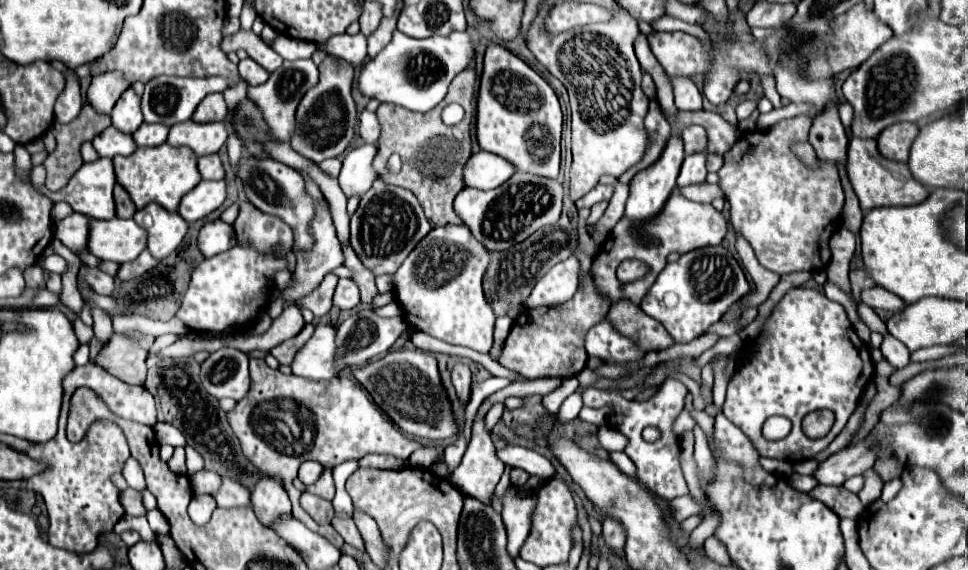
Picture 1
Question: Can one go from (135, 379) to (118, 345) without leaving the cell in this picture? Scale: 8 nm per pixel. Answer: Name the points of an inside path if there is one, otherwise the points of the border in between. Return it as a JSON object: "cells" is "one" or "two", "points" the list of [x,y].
{"cells":"one","points":[[122,363]]}

